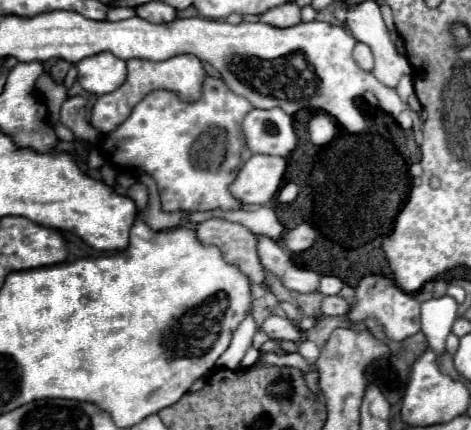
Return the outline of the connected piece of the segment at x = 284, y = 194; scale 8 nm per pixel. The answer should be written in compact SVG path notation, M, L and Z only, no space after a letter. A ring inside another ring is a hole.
M289 182L280 189L278 200L282 203L293 202L299 194L299 187L296 183Z

